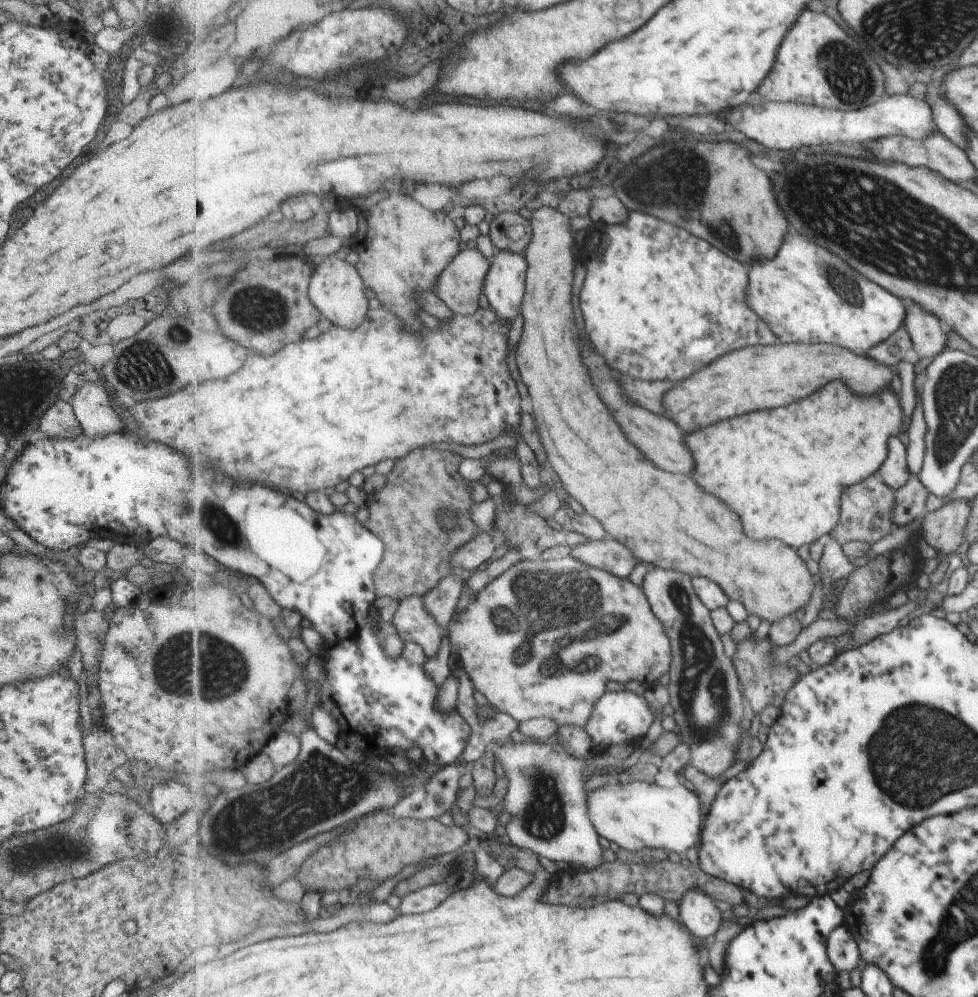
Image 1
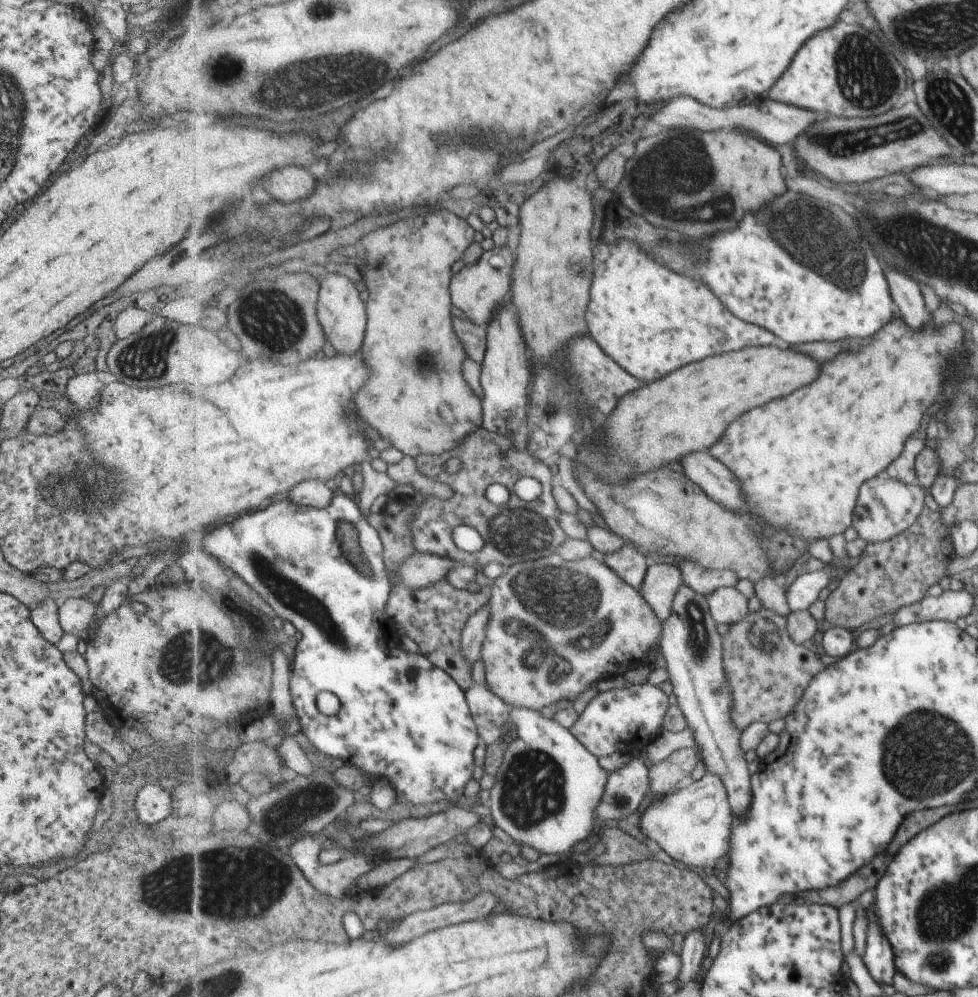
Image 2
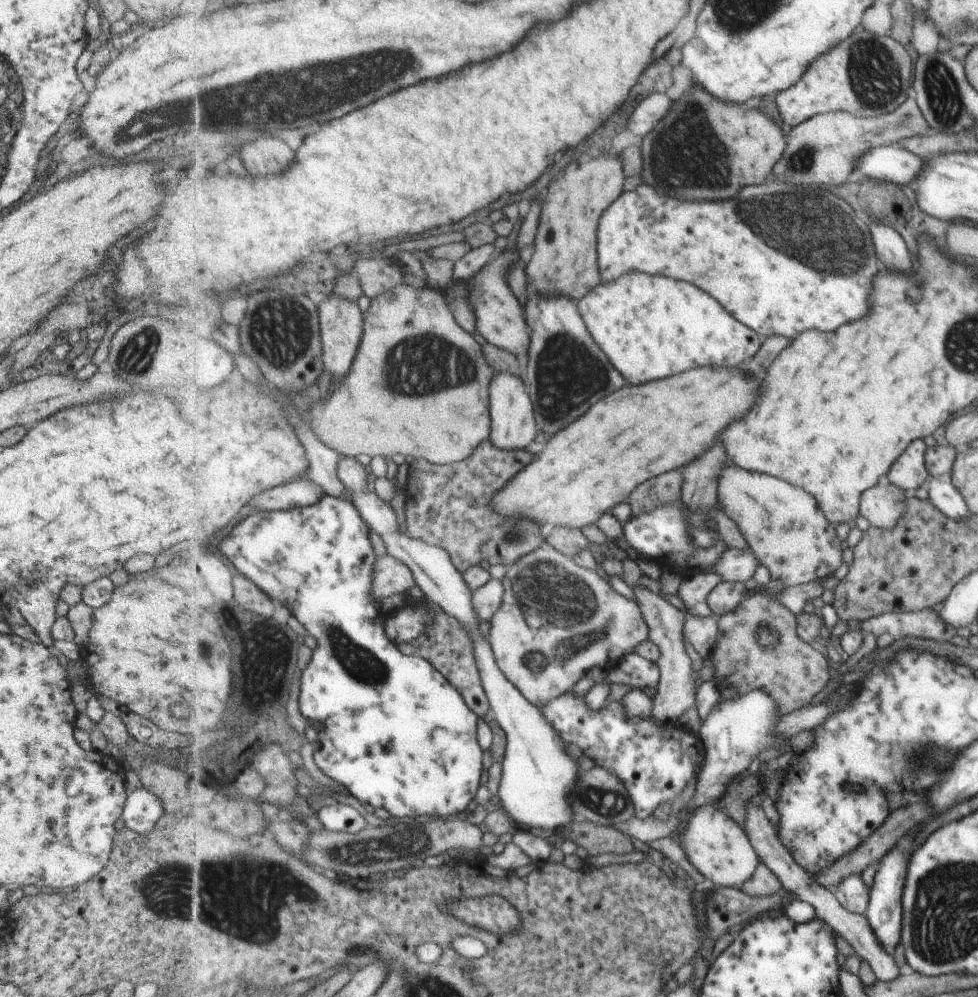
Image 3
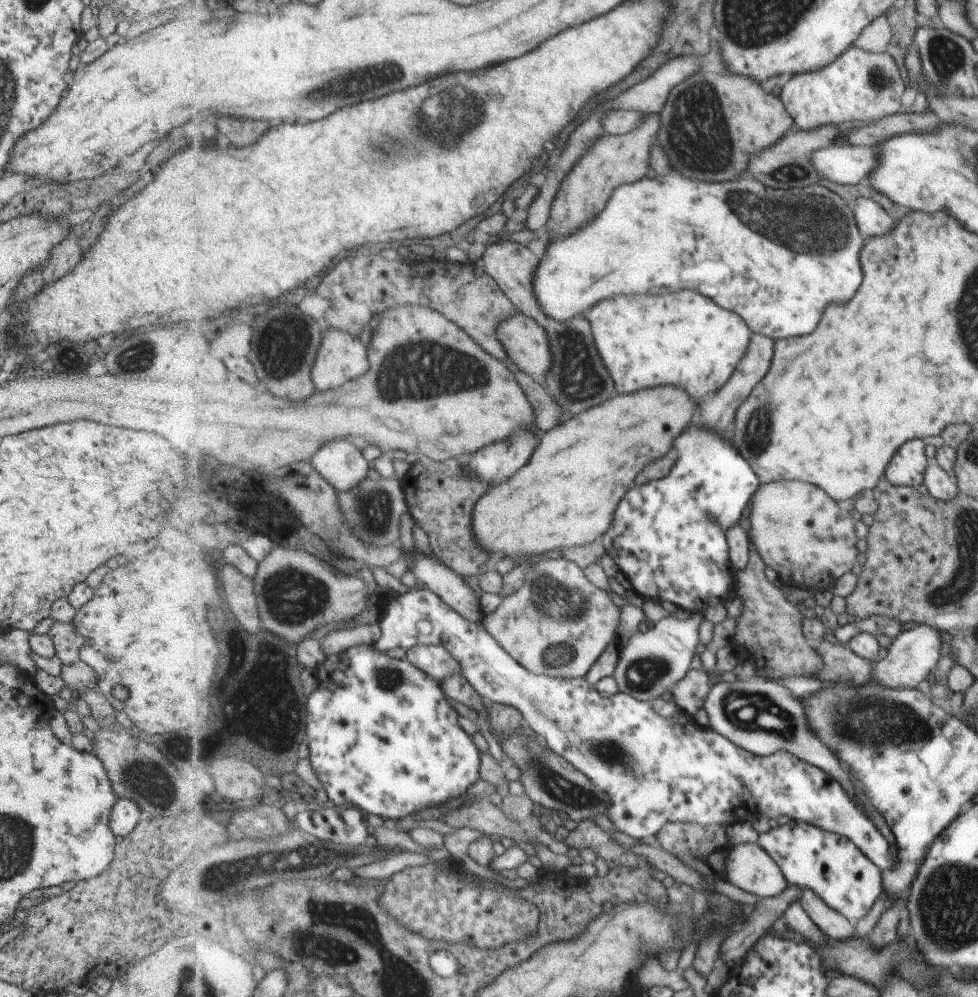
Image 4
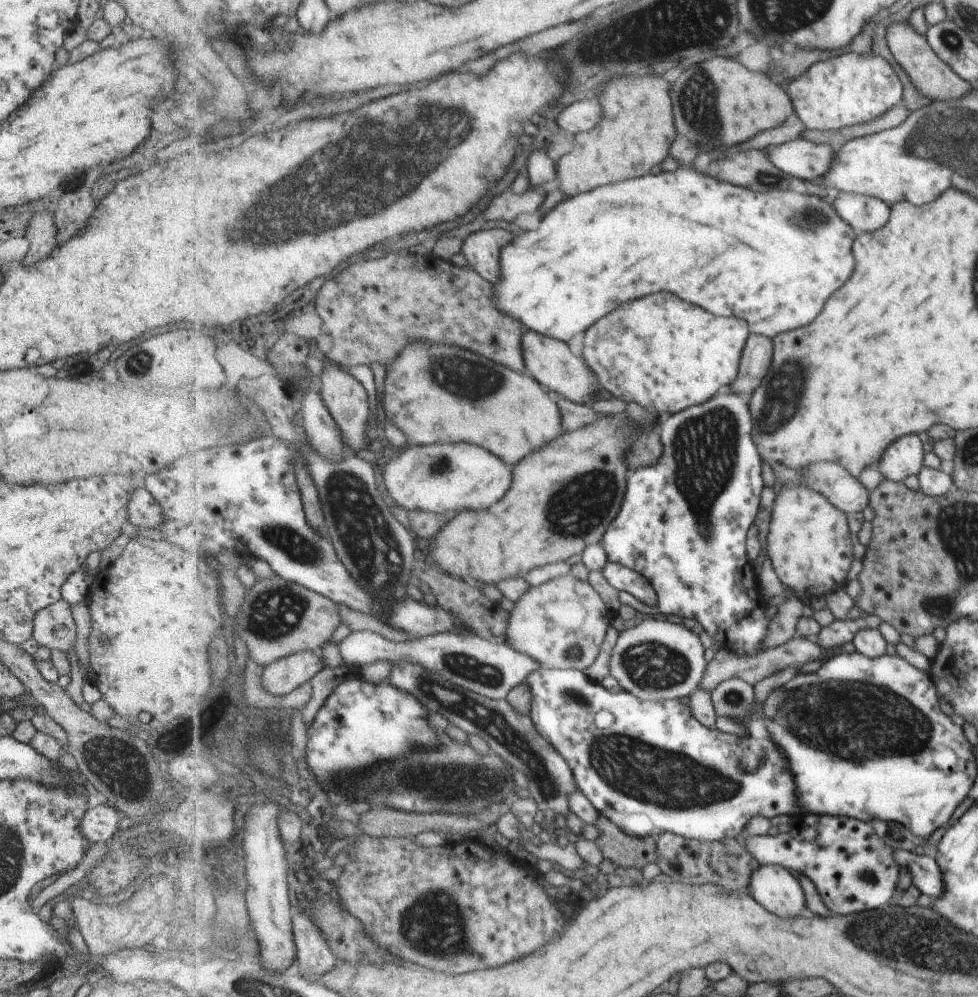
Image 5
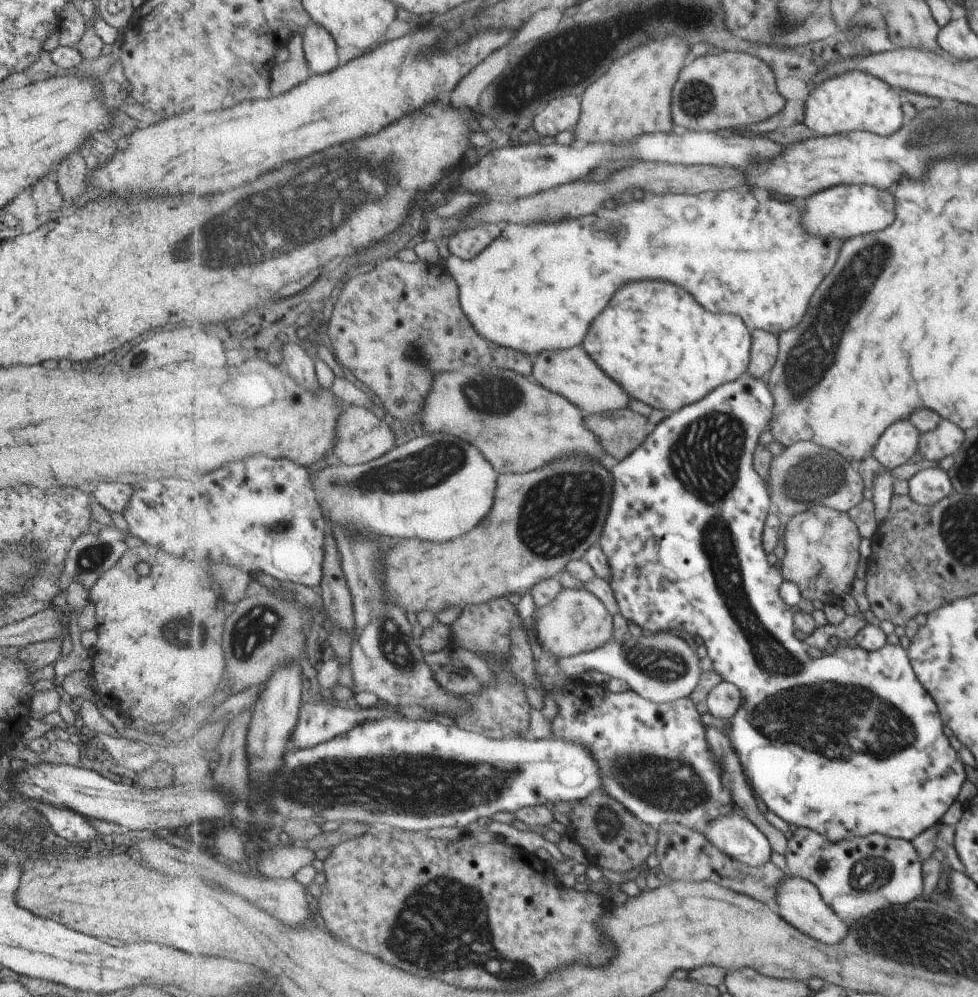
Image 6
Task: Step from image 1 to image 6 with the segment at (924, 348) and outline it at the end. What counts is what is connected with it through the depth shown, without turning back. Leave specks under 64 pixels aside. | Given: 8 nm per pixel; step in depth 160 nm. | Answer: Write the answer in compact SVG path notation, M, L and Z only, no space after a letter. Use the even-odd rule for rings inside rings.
M841 184L813 194L801 204L804 206L801 210L807 216L807 228L813 232L813 236L829 236L848 241L890 226L895 220L893 214L897 200L889 190L879 190L867 184Z

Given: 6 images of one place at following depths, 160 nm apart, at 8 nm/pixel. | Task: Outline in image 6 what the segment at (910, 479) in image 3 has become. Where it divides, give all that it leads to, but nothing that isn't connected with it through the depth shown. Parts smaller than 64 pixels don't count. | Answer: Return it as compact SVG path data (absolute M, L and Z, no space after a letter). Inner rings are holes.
M905 418L903 422L895 422L889 426L875 442L869 453L884 468L894 469L906 464L917 451L918 431Z

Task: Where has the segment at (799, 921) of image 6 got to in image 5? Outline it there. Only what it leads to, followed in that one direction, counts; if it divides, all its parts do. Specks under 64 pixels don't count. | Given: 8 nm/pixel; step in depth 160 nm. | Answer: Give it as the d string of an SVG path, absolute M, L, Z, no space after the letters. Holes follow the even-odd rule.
M761 865L750 880L750 895L775 914L798 917L808 914L802 883L781 865Z

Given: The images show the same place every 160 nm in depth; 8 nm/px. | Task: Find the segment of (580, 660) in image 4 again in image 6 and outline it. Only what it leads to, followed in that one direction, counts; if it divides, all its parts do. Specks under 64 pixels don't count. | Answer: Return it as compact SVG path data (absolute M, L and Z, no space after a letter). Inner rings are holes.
M564 588L553 602L537 608L534 615L535 630L539 634L539 642L543 642L541 646L559 659L598 650L613 638L613 616L605 604L585 588Z

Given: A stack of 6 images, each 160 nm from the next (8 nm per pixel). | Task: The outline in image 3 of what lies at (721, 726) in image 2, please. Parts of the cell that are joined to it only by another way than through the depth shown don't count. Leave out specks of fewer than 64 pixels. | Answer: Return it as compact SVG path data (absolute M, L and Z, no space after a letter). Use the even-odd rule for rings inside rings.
M699 573L683 581L678 598L686 607L686 616L709 618L713 616L708 598L722 578L713 573ZM751 798L749 804L746 804L746 815L744 816L744 829L749 835L751 844L763 861L784 884L787 892L797 895L797 898L808 902L814 907L815 916L823 919L824 922L843 939L845 939L854 949L855 955L860 960L865 960L871 968L876 981L892 981L898 974L897 966L893 961L892 953L884 951L876 941L874 932L869 928L863 915L849 912L839 902L833 888L827 888L825 885L818 883L812 876L802 868L802 866L787 852L787 847L781 844L775 828L771 826L765 810L757 804L757 798Z

